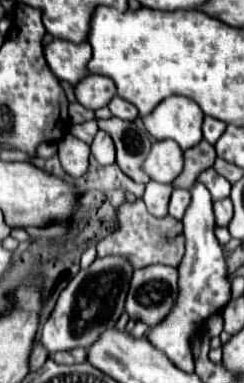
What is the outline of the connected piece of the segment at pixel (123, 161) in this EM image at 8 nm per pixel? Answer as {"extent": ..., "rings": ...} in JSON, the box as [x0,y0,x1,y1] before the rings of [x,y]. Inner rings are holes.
{"extent":[98,117,152,183],"rings":[[[110,117],[106,121],[98,121],[98,127],[114,139],[116,145],[116,163],[118,167],[136,183],[148,183],[148,175],[142,171],[142,163],[148,157],[152,141],[146,131],[138,129],[134,121],[122,121],[118,117]]]}

